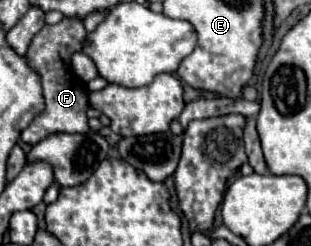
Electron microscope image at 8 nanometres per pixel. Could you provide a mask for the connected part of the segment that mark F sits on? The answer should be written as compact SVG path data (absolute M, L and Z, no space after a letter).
M62 19L56 25L44 25L28 47L28 61L42 77L46 109L22 131L22 141L36 145L52 133L88 133L88 87L70 67L70 57L86 45L86 29L82 19Z

